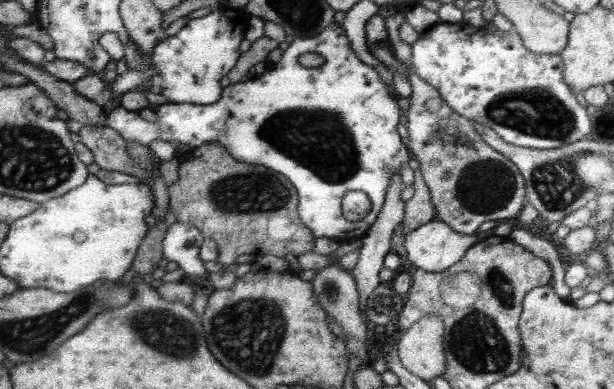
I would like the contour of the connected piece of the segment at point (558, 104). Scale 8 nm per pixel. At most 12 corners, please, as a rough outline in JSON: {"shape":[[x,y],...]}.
{"shape":[[432,25],[413,72],[519,147],[590,134],[560,54]]}

